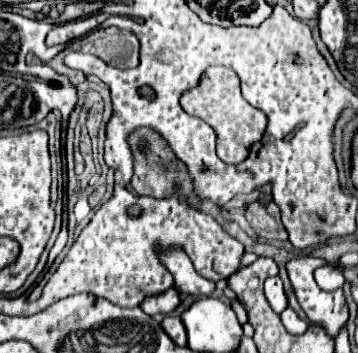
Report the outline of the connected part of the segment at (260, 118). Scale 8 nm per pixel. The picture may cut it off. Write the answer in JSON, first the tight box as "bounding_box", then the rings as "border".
{"bounding_box":[180,68,266,164],"border":[[[208,68],[202,74],[200,84],[194,90],[182,94],[180,104],[188,114],[202,118],[216,130],[218,156],[226,164],[242,162],[248,156],[250,146],[262,138],[264,128],[266,128],[266,114],[256,110],[242,98],[238,76],[230,68]]]}

